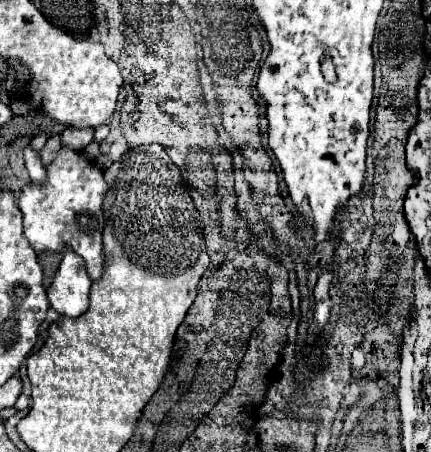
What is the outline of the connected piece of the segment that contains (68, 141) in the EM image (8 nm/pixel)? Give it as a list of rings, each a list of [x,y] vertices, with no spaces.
[[[68,127],[64,133],[62,133],[62,145],[64,147],[70,147],[74,151],[82,151],[90,141],[94,139],[94,129],[74,129],[74,127]]]

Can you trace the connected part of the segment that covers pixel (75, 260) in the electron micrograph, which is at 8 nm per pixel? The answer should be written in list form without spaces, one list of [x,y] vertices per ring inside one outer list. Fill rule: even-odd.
[[[64,251],[64,259],[52,285],[48,287],[48,299],[56,313],[64,317],[80,317],[88,311],[88,293],[90,293],[90,277],[86,273],[82,257],[72,251]]]

